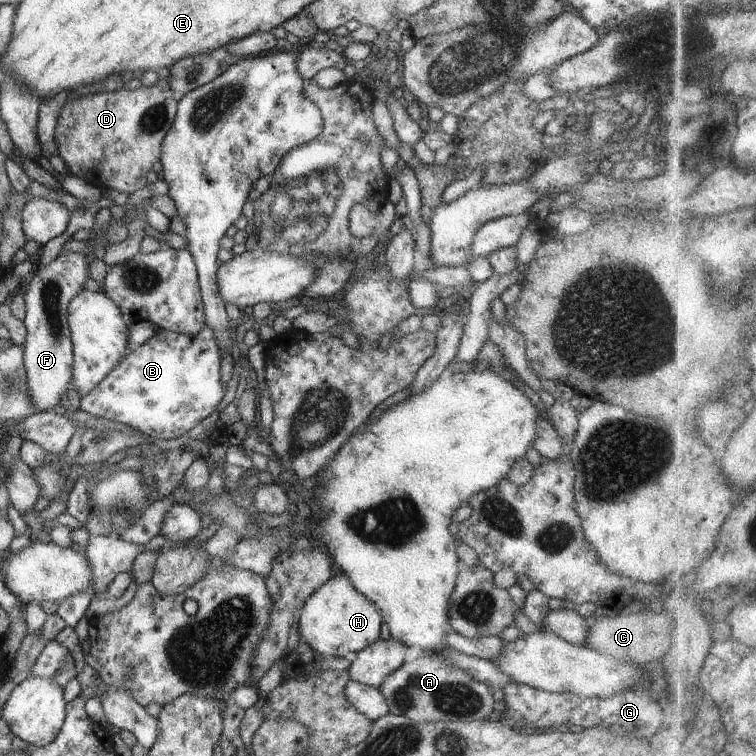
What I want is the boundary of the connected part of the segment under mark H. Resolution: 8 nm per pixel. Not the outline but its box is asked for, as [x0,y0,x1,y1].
[298,571,382,657]

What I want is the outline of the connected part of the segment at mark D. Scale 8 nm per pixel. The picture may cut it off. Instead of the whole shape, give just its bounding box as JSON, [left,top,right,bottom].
[55,86,179,195]

